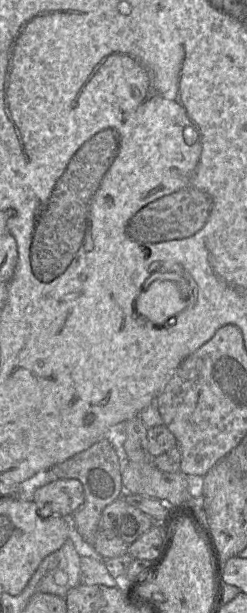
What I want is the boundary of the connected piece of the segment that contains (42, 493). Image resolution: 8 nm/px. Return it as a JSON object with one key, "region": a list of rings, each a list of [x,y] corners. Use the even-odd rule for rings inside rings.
{"region":[[[57,479],[33,492],[41,516],[73,515],[84,499],[83,485],[77,479]]]}

